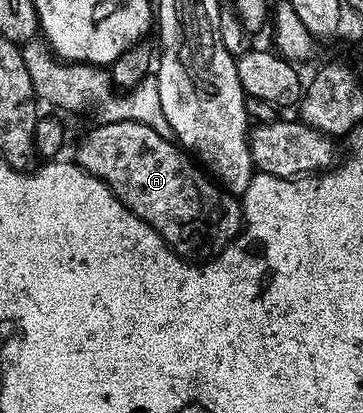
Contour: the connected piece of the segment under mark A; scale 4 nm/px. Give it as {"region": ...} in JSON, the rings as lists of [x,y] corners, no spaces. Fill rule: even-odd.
{"region":[[[100,122],[96,127],[85,136],[80,142],[80,147],[74,155],[76,165],[81,166],[86,172],[90,172],[90,176],[94,176],[98,180],[102,180],[114,192],[116,199],[123,204],[132,214],[140,217],[150,228],[154,228],[154,232],[160,234],[160,238],[167,246],[172,247],[182,258],[189,260],[207,260],[216,257],[220,251],[228,247],[228,243],[233,238],[239,236],[244,225],[244,212],[239,201],[234,200],[233,195],[225,192],[175,141],[158,136],[158,132],[154,132],[154,128],[146,128],[146,124],[138,124],[137,122]]]}

